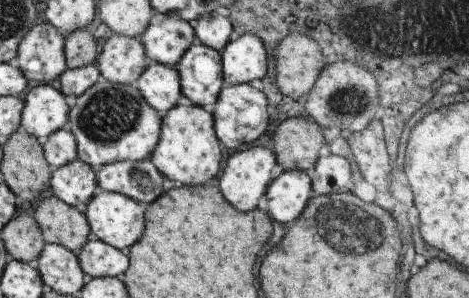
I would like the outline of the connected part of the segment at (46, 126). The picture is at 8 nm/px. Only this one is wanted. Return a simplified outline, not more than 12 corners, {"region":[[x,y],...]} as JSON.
{"region":[[40,83],[24,98],[20,125],[49,137],[69,119],[55,83]]}

